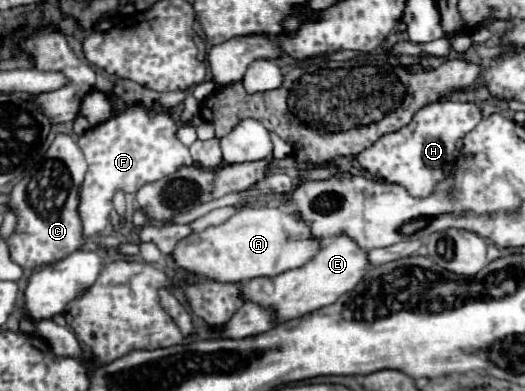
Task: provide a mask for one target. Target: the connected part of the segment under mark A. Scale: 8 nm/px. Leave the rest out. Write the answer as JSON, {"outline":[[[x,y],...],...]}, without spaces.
{"outline":[[[243,208],[227,222],[209,226],[203,232],[183,238],[171,258],[177,268],[193,276],[205,276],[217,282],[243,282],[259,276],[277,276],[281,272],[303,266],[315,252],[319,242],[311,238],[309,222],[301,220],[293,210],[279,208]]]}

